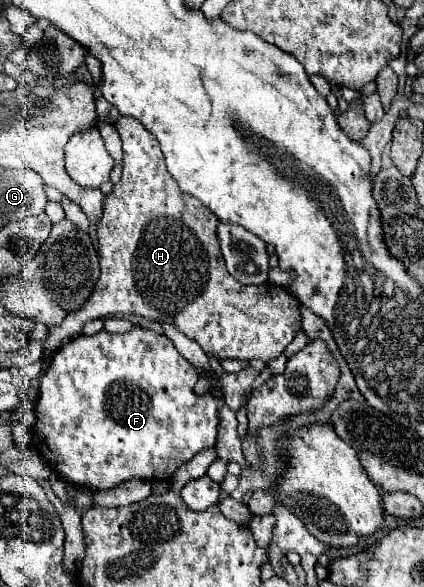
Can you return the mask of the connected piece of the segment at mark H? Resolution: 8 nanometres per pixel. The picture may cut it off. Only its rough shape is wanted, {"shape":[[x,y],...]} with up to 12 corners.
{"shape":[[120,116],[122,178],[96,228],[86,320],[136,314],[214,358],[278,358],[298,298],[244,286],[220,220],[180,192],[158,140]]}

